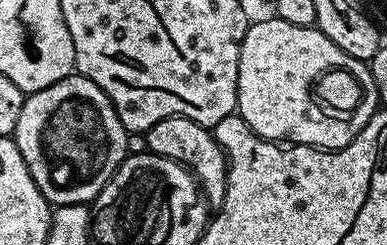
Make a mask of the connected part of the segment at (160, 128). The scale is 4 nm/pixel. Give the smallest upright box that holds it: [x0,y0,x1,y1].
[145,116,229,210]

